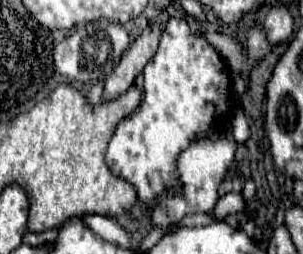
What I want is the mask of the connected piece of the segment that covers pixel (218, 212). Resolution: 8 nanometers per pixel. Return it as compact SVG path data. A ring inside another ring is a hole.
M228 192L224 198L218 200L218 204L216 204L216 208L212 210L212 214L218 216L218 218L224 218L224 216L228 216L228 214L244 212L244 208L246 208L246 204L244 204L242 194L238 194L238 192Z

